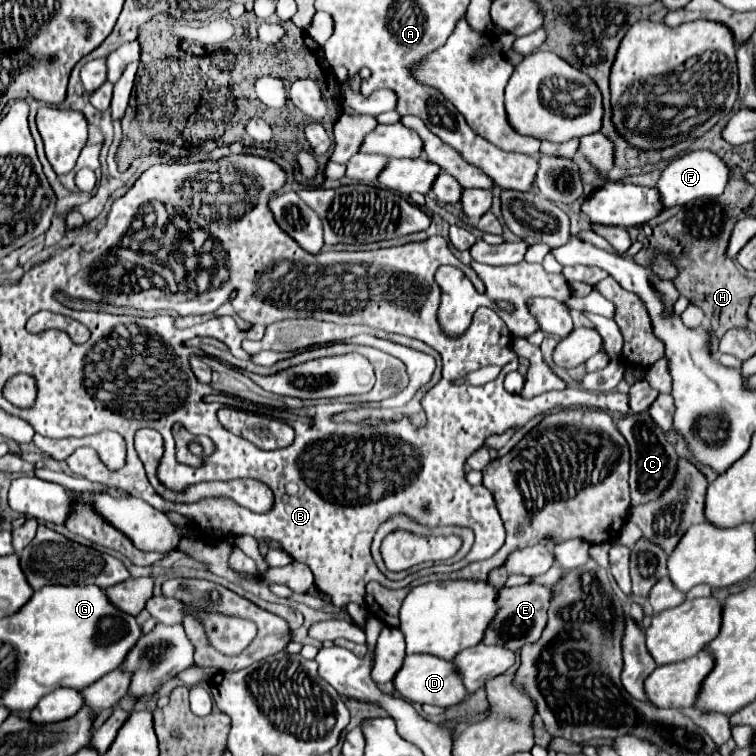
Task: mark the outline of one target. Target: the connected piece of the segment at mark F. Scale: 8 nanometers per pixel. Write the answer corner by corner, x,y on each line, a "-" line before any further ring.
692,150
668,162
668,166
662,170
662,176
658,180
658,190
662,192
664,206
672,208
672,206
684,206
690,200
698,200
698,198
718,198
728,186
728,180
730,180
730,170
720,156
708,150

